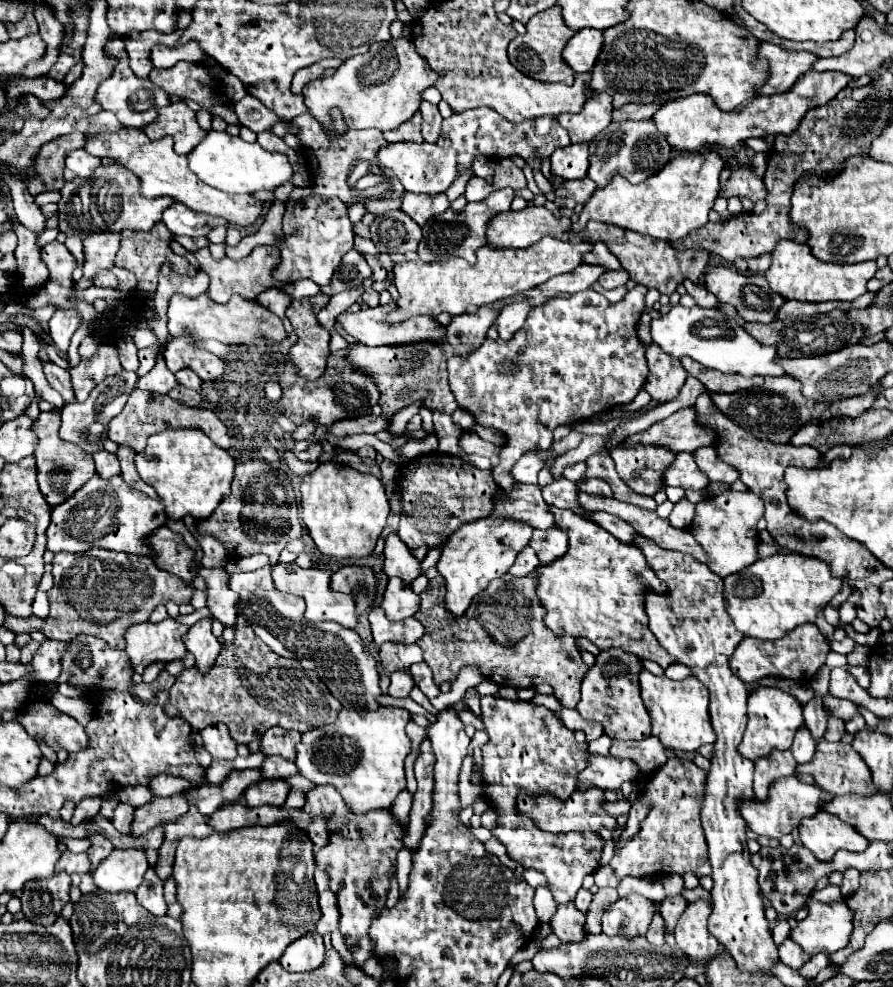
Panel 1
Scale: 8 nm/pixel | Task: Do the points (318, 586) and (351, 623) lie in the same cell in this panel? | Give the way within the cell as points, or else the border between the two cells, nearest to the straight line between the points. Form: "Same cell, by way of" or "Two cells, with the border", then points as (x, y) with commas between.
Same cell, by way of (327, 607)

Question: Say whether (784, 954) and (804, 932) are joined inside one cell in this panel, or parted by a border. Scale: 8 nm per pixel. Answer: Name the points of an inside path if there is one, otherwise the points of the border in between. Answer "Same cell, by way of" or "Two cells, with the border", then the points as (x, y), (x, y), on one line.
Two cells, with the border (790, 938), (793, 939), (793, 941), (799, 943), (799, 945), (805, 950), (805, 953), (810, 953), (812, 956)

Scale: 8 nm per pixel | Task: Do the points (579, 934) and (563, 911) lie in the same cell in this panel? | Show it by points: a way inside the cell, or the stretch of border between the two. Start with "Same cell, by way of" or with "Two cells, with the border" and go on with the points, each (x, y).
Same cell, by way of (566, 924)

